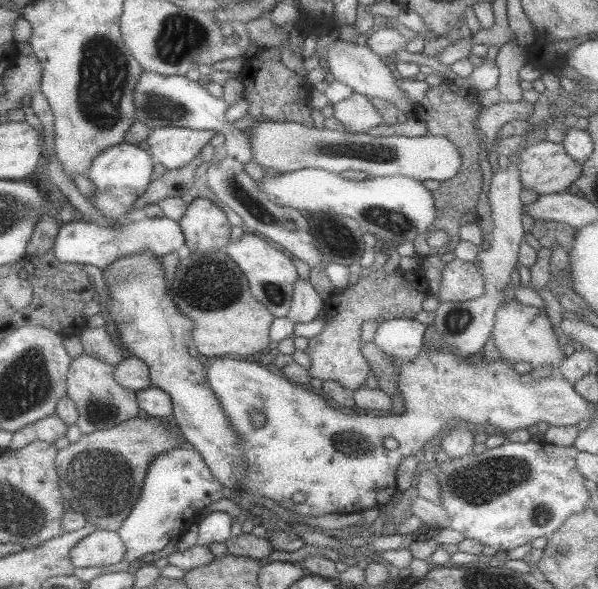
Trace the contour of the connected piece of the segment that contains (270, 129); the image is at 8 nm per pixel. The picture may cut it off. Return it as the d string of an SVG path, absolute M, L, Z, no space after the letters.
M267 121L255 124L249 136L253 149L253 162L267 172L269 169L293 172L302 168L321 168L342 173L351 168L366 171L370 178L395 175L415 180L438 180L441 183L453 178L464 162L459 149L447 137L427 133L425 136L373 136L367 133L341 132L330 128L303 126L289 121Z

